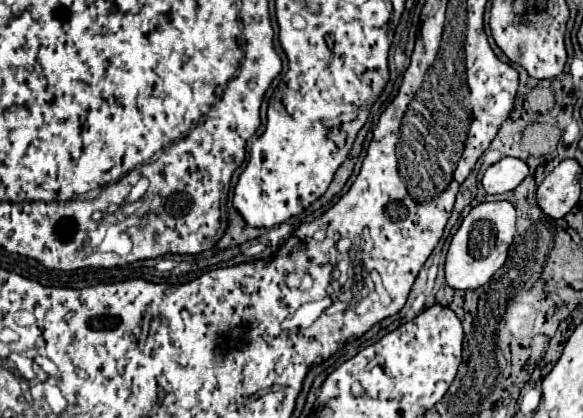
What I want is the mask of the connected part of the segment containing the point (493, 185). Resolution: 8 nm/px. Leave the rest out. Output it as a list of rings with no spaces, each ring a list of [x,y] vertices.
[[[503,157],[485,171],[483,187],[487,193],[507,193],[513,191],[527,175],[529,167],[525,161],[515,157]]]

